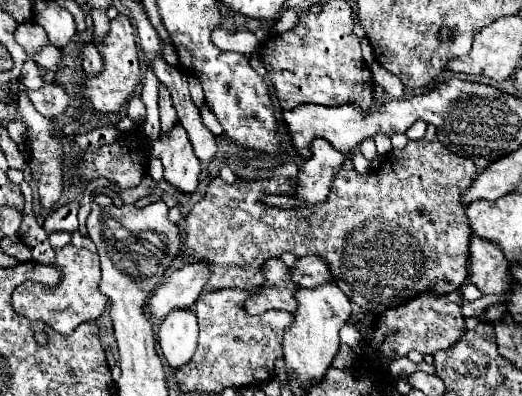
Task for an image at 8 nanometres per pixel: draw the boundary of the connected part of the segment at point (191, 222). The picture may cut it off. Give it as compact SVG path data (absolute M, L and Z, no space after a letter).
M428 125L422 139L408 141L404 149L392 149L390 159L384 157L382 163L386 163L386 167L380 167L368 175L340 169L330 185L328 199L324 203L306 205L300 209L272 209L260 201L264 195L292 191L290 179L238 179L232 185L226 185L220 177L214 177L206 195L186 213L182 245L184 261L206 261L210 265L208 285L212 289L250 291L262 283L260 269L266 259L278 257L286 251L294 253L296 257L316 255L330 265L330 275L344 295L376 317L386 309L404 305L410 301L410 297L418 297L418 293L424 291L438 295L456 291L466 281L468 243L472 233L466 211L460 203L460 195L478 175L474 163L450 153L436 139L434 125Z

